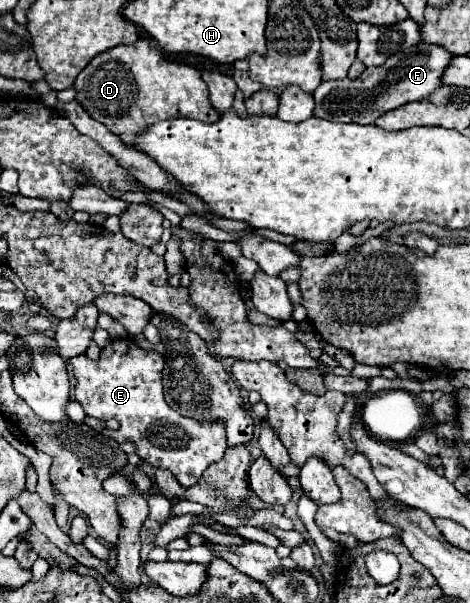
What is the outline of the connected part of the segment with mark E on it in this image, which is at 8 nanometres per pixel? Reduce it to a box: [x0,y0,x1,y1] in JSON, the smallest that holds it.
[68,338,226,486]

